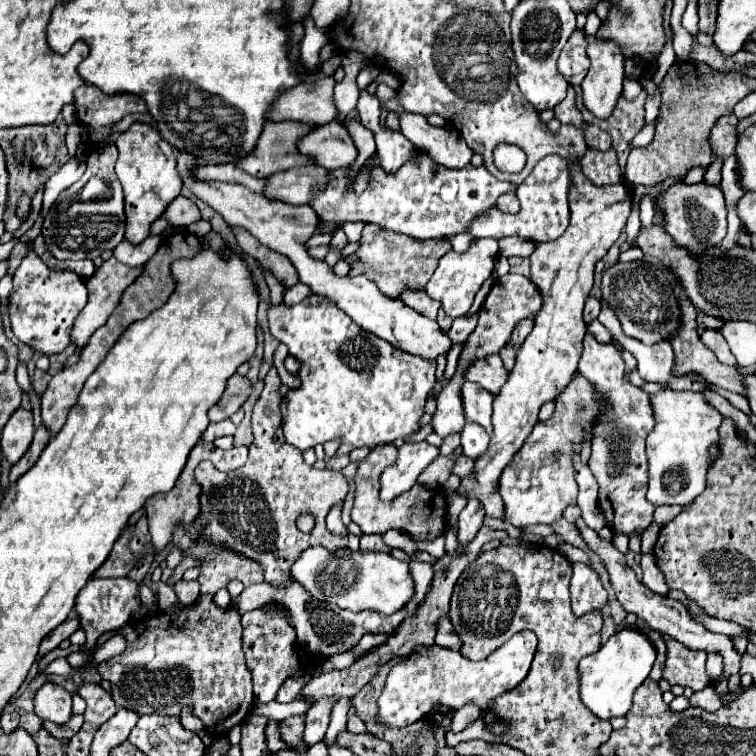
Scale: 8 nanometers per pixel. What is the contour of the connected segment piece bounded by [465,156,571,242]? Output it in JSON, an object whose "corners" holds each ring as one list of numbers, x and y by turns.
{"corners":[[545,156,533,172,523,180,519,188,521,196,521,212,505,214,501,210,487,210,487,214,479,214,471,226,467,226,467,234,475,238,495,238,501,240,505,236,521,236,531,242,549,242,559,238,567,230,569,206,567,206,567,190,569,190,569,170,567,162,559,156]]}

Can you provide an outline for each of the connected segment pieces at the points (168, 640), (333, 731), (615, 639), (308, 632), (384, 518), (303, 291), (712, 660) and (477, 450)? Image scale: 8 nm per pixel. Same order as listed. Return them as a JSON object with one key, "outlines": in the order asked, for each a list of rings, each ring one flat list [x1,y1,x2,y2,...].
{"outlines":[[[201,594,199,604,185,608,177,614,153,612,145,618,127,622,119,634,127,640,125,652,115,658,109,658,97,666,101,678,111,682,111,698,119,708,127,708,141,714,163,714,179,718,183,706,189,706,195,716,199,716,209,734,215,738,227,734,241,718,245,718,253,708,253,686,251,672,245,664,245,654,241,648,241,616,229,608,217,608,213,604,213,594]],[[347,698,333,702,329,730,327,730,327,736,325,736,327,744,333,744,335,738,337,738,337,734,347,726,347,710,349,710,349,706,351,706,351,700,347,700]],[[621,630,613,634,599,652,585,656,579,662,579,696,587,710,591,710,601,720,611,720,615,716,625,716,631,708,631,698,635,690,649,676,655,662,653,644,637,630]],[[259,582,259,584,251,584,249,588,243,590,243,594,239,594,233,600,233,606,237,610,253,610,263,606,263,602,271,602,271,600,279,600,281,604,287,606,287,610,291,612,291,622,293,628,297,632,297,642,305,648,305,652,313,654,313,656,333,656,339,652,347,652,351,650,351,646,355,646,363,634,367,632,391,632,393,628,397,628,407,612,399,610,399,614,391,614,391,618,383,618,383,614,375,614,375,612,351,612,351,610,343,610,339,606,331,606,325,602,315,600,307,590,303,590,303,586,299,586,297,582,289,582,287,586,271,586,269,582]],[[383,444,373,448,373,452,361,462,357,476,355,476,355,506,351,512,351,520,363,530,363,534,385,534,387,530,395,528,405,534,415,536,417,540,433,540,445,530,447,522,447,504,445,504,445,492,441,492,439,486,419,486,415,484,409,492,393,498,391,502,379,500,379,474,383,468,391,466,395,462,397,446]],[[298,282,295,286,284,292,283,302,288,306,292,306,311,295,312,292,310,288,305,284]],[[709,654,707,656,707,672,713,678,713,682,717,682,723,674,723,656,721,654]],[[465,422,461,430,463,454,475,460,487,450,487,446,489,446,489,434,483,430,483,426,475,426,475,422]]]}

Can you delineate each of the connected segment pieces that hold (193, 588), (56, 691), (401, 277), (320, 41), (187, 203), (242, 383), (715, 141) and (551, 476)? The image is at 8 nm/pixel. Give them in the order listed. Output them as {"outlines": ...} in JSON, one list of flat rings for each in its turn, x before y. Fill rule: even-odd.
{"outlines":[[[179,580,179,582,175,584,175,594,177,594,177,598,179,598,183,604,195,602,195,598,197,598,197,580,191,580,191,582]],[[45,682,35,692,33,704,39,718,53,720,57,724,65,724,71,718,71,694,53,682]],[[367,224,361,236,361,248,355,252,359,256,359,262,351,266,351,276,367,276,371,278,383,294,389,298,399,298,399,294,407,288,423,290,429,282,431,274,435,272,435,266,439,258,451,250,451,244,445,238,435,238,435,242,419,242,415,238,407,238,403,234,395,234,393,230,383,230,381,226]],[[311,18,303,20,303,24,305,24,305,36,303,36,301,44,299,44,301,46,301,62,309,70,317,72,317,66,319,66,319,50,321,50,321,46,325,46,329,42,329,34,325,36,327,30,317,30]],[[177,196,169,208,165,210,163,214,169,222,173,222,175,226,189,226,193,222,199,222,201,220,201,212,199,208,185,196]],[[233,374,231,382,227,384,227,390,223,392,223,398,219,398,219,402,209,410,211,422,219,422,235,414,249,398,249,392,251,392,251,382,245,376]],[[731,114,731,116,723,116,719,118,717,126,711,132,711,148,717,154,717,158,727,158,729,154,735,152,737,146,737,124,739,120]],[[583,376,573,378,555,402,555,416,547,422,535,424,531,436,527,438,519,454,515,454,507,470,503,470,501,474,499,494,505,504,503,520,517,528,525,528,531,524,553,524,561,518,561,512,567,506,577,504,577,482,573,480,571,456,575,450,581,448,583,428,593,426,597,414,601,412,601,404,597,402,591,384],[555,450,561,450,559,460,553,458]]]}

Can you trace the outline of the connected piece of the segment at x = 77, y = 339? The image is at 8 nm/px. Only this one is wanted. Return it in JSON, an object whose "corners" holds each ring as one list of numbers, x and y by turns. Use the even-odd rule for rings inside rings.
{"corners":[[109,258,109,260,105,260,105,262,97,268,97,272,95,272,89,280,85,280,85,286,87,286,87,290,89,290,89,302,87,302,87,306,81,310,79,318,75,318,75,326,73,326,73,330,71,330,71,344,73,344,75,348,81,350,81,346,87,346,91,334,93,334,99,326,103,326,103,322,107,322,107,318,113,314,113,310,115,310,115,306,117,306,117,302,119,302,123,290,135,282,135,278,141,274,141,268,143,268,143,266,131,268,131,266,125,266,125,264,117,262,115,258]]}

